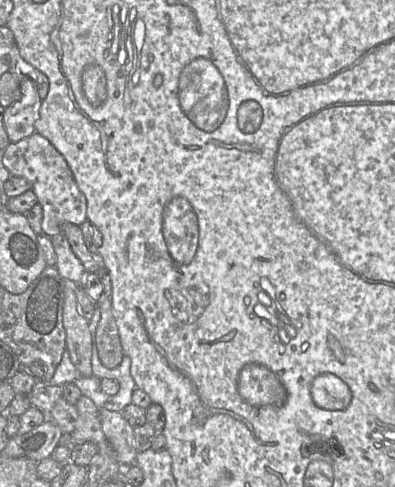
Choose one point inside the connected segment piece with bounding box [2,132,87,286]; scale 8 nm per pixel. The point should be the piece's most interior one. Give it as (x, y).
(34, 158)

